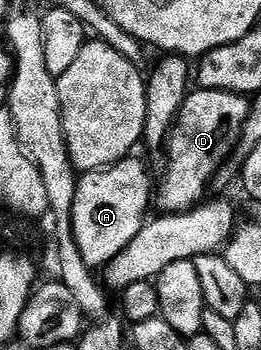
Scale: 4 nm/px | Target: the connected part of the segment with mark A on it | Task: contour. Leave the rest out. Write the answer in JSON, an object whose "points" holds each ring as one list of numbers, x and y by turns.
{"points":[[135,155,126,157,108,169,84,173,78,178,72,209,72,231,75,232,82,259,92,270,102,270,114,257,121,255,148,220,147,204,153,201,153,181,151,185,148,162,138,161,137,158]]}

